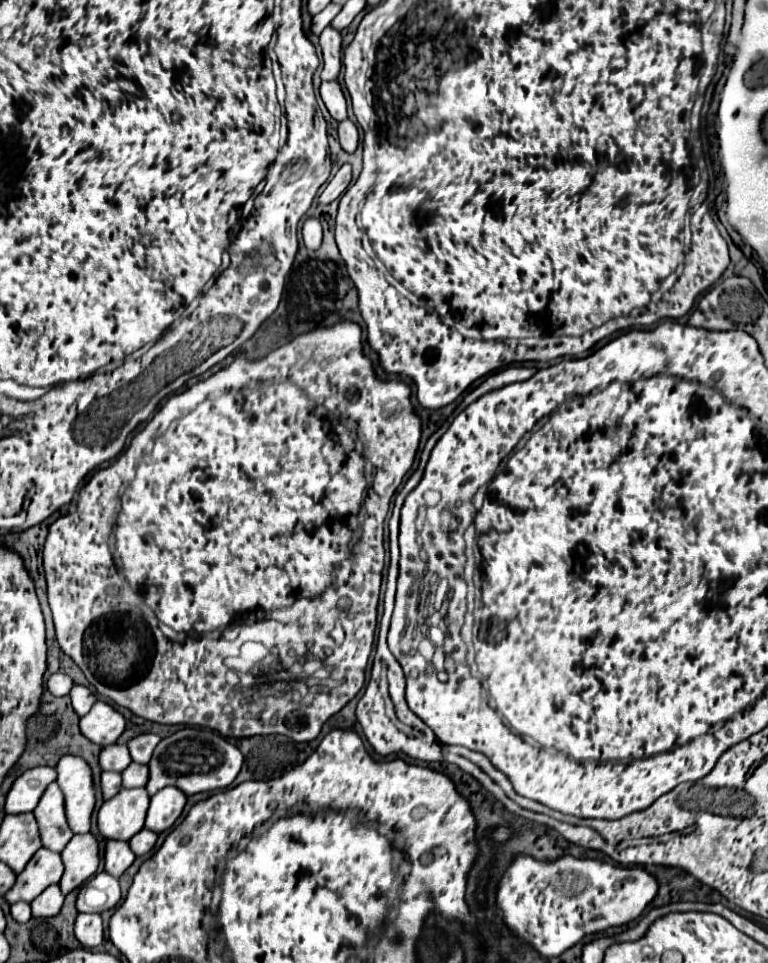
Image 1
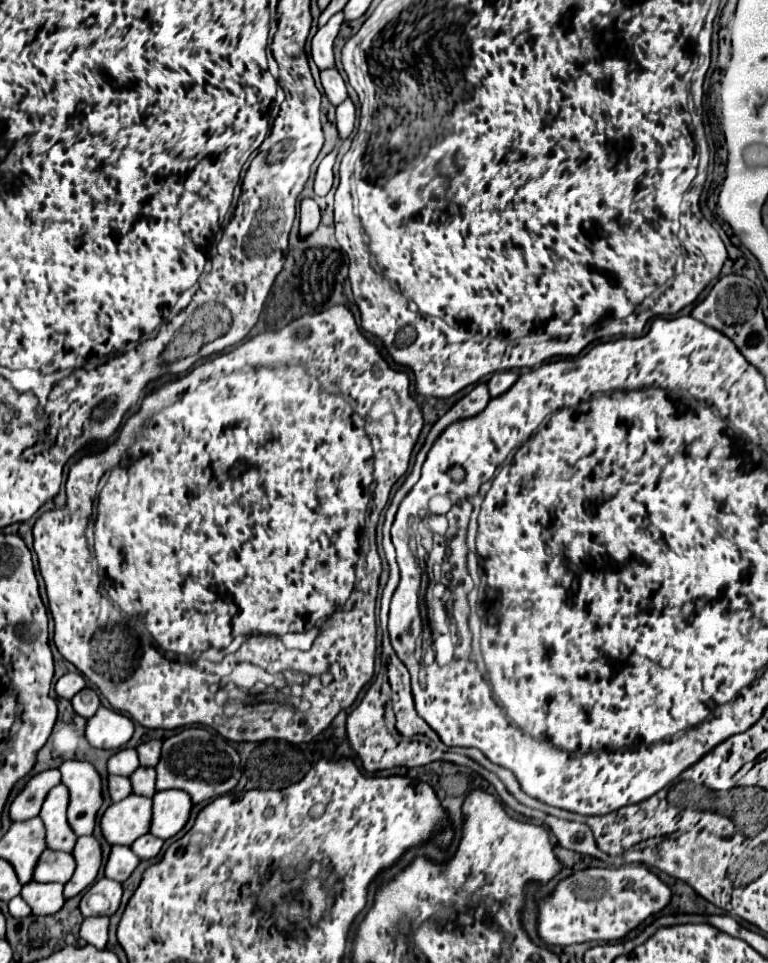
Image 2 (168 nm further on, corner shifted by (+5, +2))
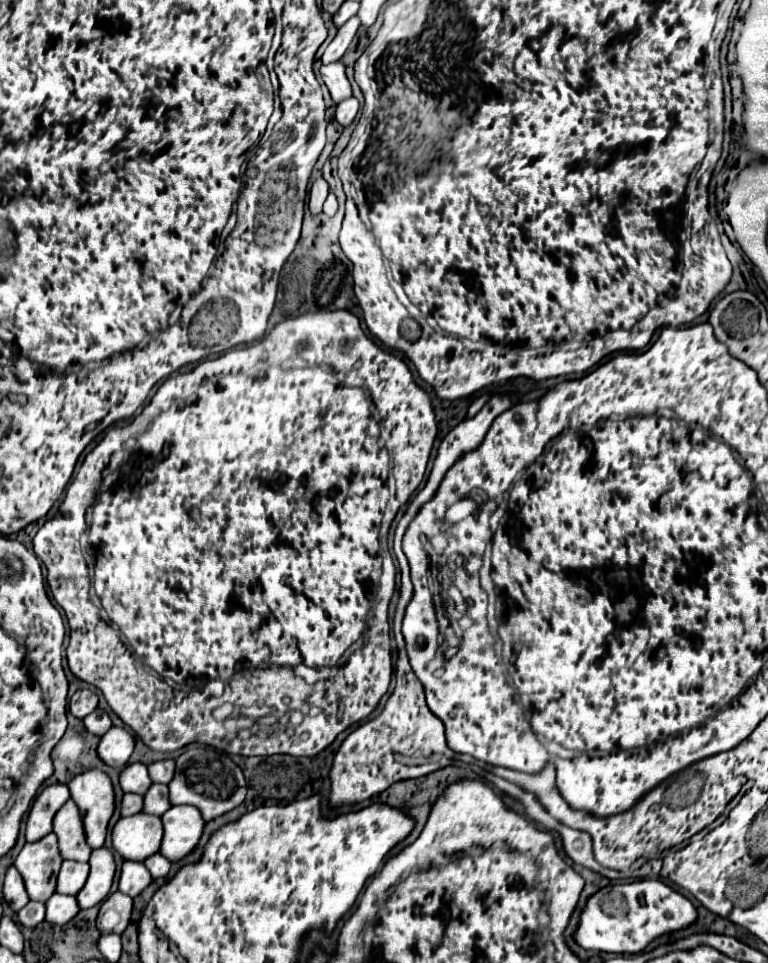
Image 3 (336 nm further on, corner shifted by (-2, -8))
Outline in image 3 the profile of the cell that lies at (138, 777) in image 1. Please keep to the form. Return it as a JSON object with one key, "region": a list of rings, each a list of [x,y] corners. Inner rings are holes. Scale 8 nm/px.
{"region":[[[152,784],[150,790],[144,796],[144,812],[162,816],[166,810],[170,810],[170,800],[168,800],[168,786],[164,784]]]}

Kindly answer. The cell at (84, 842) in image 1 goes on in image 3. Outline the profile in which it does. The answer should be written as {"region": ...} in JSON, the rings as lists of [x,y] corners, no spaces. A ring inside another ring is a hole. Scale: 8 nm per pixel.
{"region":[[[108,848],[92,850],[88,864],[90,864],[90,876],[88,876],[84,888],[76,896],[82,910],[100,904],[108,896],[112,880],[114,880],[114,872],[116,872],[114,856]]]}

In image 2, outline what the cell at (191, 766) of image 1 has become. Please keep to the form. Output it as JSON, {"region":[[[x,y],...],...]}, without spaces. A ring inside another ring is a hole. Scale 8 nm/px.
{"region":[[[199,726],[183,728],[181,732],[163,740],[161,760],[157,762],[155,770],[157,770],[157,790],[169,788],[185,790],[191,796],[193,804],[227,794],[229,790],[235,788],[241,776],[237,750],[215,730],[209,732],[207,728]]]}

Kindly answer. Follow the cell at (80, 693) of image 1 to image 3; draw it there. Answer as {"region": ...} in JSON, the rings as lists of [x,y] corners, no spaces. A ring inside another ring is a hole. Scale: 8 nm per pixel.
{"region":[[[100,708],[96,712],[92,712],[90,716],[84,718],[84,726],[90,734],[96,734],[96,736],[104,736],[110,728],[112,728],[112,720],[106,712],[102,712]]]}

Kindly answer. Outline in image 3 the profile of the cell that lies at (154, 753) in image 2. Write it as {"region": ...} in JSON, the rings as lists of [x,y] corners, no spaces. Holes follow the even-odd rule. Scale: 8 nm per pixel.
{"region":[[[162,760],[162,762],[154,762],[148,766],[152,782],[158,782],[158,784],[170,784],[174,776],[174,768],[176,768],[174,760]]]}

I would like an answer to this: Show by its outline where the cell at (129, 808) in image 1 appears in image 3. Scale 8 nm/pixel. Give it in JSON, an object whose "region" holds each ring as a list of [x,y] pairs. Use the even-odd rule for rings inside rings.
{"region":[[[144,812],[120,818],[112,830],[112,846],[124,860],[144,862],[160,850],[162,820]]]}

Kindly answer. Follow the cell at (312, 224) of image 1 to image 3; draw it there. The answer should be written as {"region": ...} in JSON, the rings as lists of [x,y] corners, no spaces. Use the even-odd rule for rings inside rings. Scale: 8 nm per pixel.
{"region":[[[316,178],[312,182],[312,188],[310,188],[310,194],[308,194],[308,204],[310,204],[310,212],[312,214],[320,214],[322,212],[322,204],[326,200],[330,192],[330,186],[324,178]]]}

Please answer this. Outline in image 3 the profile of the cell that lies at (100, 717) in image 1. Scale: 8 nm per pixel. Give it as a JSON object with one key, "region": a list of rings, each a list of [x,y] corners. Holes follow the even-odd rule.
{"region":[[[112,726],[98,744],[98,756],[112,768],[124,768],[134,750],[134,736],[124,728]]]}

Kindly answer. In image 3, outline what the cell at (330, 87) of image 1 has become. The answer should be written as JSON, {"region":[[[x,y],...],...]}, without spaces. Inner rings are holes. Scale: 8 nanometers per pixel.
{"region":[[[332,62],[332,64],[324,64],[320,68],[320,74],[322,74],[322,80],[324,84],[328,86],[330,90],[330,96],[332,100],[338,104],[346,98],[350,98],[352,90],[350,90],[350,82],[346,78],[346,72],[344,72],[344,64],[342,62]]]}

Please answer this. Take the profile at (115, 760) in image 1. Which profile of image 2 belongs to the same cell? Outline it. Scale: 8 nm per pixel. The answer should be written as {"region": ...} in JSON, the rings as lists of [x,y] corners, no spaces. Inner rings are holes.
{"region":[[[123,748],[115,752],[107,762],[109,774],[119,774],[119,776],[131,776],[137,766],[139,766],[139,760],[133,748]]]}

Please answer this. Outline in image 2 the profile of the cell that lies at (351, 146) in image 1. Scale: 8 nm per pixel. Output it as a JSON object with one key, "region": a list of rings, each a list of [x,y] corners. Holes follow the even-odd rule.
{"region":[[[347,98],[343,104],[337,106],[337,130],[339,130],[339,140],[351,138],[351,132],[355,128],[355,106]]]}

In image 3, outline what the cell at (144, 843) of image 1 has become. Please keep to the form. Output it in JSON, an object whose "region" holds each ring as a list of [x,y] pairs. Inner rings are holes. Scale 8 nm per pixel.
{"region":[[[160,852],[154,854],[154,856],[150,856],[144,864],[146,864],[146,868],[150,870],[152,878],[164,878],[164,876],[170,872],[170,862],[168,862]]]}

